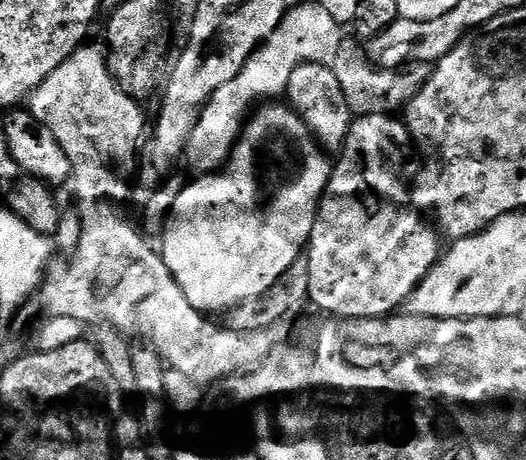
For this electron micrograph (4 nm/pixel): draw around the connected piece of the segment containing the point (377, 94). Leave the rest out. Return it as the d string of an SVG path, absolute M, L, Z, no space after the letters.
M342 42L339 57L335 57L332 69L335 77L339 77L343 97L347 97L347 105L353 110L354 116L388 115L400 112L429 79L430 64L410 63L409 66L400 69L386 69L377 66L369 58L366 48L360 42L352 42Z

